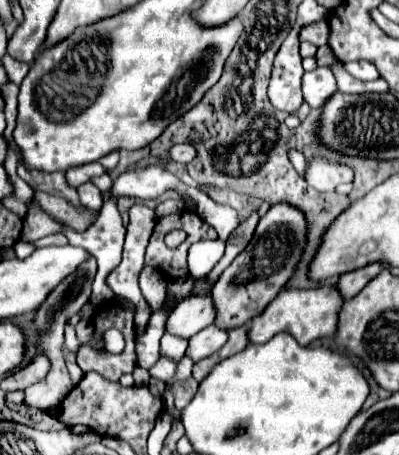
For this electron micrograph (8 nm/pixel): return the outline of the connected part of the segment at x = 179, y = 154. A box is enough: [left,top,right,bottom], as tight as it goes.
[170,142,196,162]

